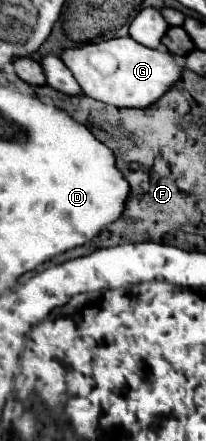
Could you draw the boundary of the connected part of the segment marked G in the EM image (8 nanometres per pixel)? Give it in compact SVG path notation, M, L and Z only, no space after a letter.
M132 37L68 49L62 55L62 61L82 85L84 95L114 107L150 107L176 81L180 81L184 73L184 65L180 65L170 51L138 45Z

